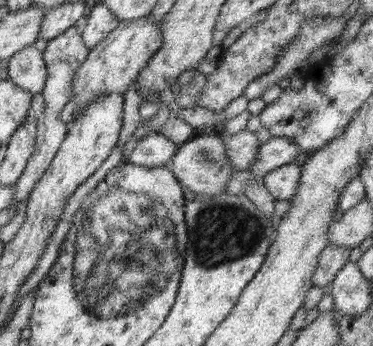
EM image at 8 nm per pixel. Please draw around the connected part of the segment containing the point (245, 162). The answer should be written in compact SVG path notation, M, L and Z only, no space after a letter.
M247 129L239 131L223 141L226 146L226 155L235 171L246 170L251 167L259 147L262 145L257 135Z

